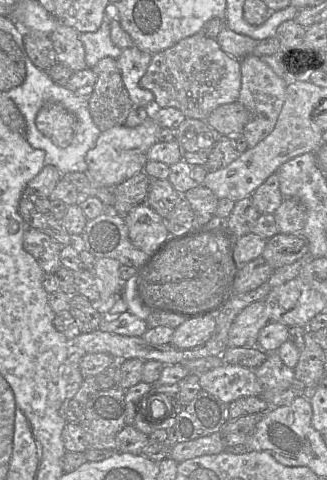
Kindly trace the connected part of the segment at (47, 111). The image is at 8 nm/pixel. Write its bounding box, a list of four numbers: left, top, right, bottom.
[37,103,77,147]

